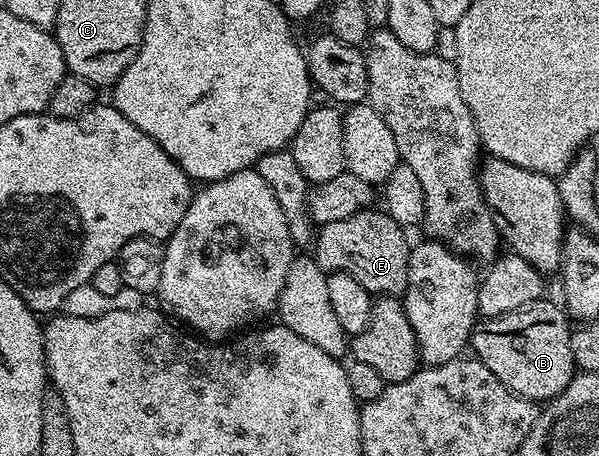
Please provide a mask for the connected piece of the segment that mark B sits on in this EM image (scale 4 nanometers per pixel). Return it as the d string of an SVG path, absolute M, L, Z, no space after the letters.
M541 297L514 313L477 322L472 329L470 351L482 365L486 365L486 369L490 369L490 373L494 373L494 377L498 377L498 381L502 381L502 385L506 385L506 389L531 403L544 405L558 398L562 389L570 385L572 376L577 374L578 368L570 353L571 336L570 320L563 306L559 302L551 303L548 297Z

